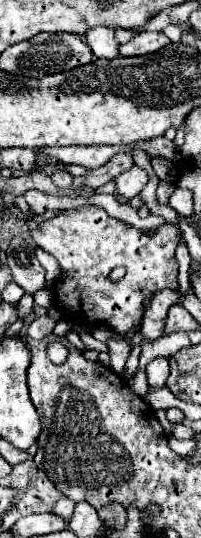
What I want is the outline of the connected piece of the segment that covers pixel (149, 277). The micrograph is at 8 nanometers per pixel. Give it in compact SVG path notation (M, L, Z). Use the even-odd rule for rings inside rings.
M82 207L74 211L62 211L60 215L42 223L38 231L32 231L32 239L60 263L60 277L54 283L54 305L66 319L78 317L78 309L84 315L86 325L106 325L116 333L128 333L134 323L142 319L142 301L150 293L158 293L162 289L178 291L178 263L174 251L178 247L178 227L162 225L156 229L152 237L144 235L136 227L128 227L118 219L110 217L102 207ZM122 265L126 275L118 281L110 279L110 271Z

